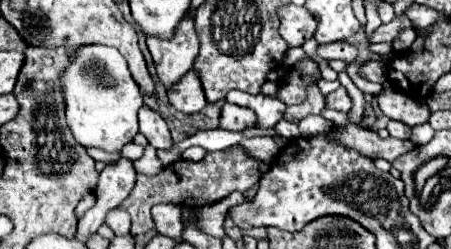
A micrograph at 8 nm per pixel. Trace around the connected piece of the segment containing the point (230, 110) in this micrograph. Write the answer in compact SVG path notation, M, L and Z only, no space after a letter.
M224 104L222 106L222 116L220 116L220 128L230 130L230 132L240 132L246 128L252 128L256 124L256 116L250 112L250 108L234 106L234 104Z

